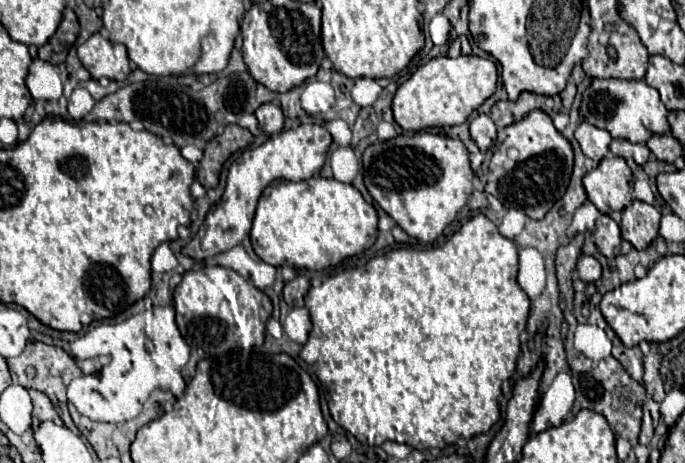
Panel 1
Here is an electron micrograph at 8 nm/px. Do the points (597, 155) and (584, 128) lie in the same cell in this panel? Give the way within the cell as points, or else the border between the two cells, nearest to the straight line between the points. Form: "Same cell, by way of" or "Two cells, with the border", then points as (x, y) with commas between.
Same cell, by way of (594, 156)

